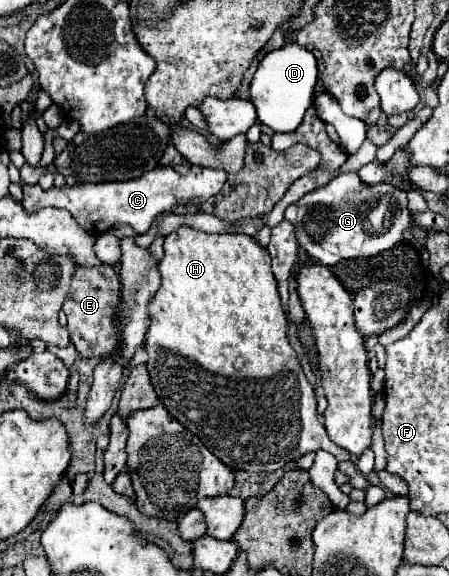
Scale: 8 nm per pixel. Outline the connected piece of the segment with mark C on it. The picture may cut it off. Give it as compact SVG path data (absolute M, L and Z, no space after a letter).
M169 166L165 168L153 168L151 172L145 172L137 180L125 180L125 182L101 182L101 184L75 184L75 186L63 186L63 188L49 188L43 190L39 184L35 186L23 186L23 200L21 206L33 214L47 206L65 208L73 214L77 224L87 230L89 234L103 232L111 228L113 224L131 224L139 234L145 234L151 228L151 222L157 214L169 212L175 204L187 204L193 200L193 204L201 204L207 198L215 196L227 180L225 170L205 168L205 166L191 166L191 170L181 176Z

